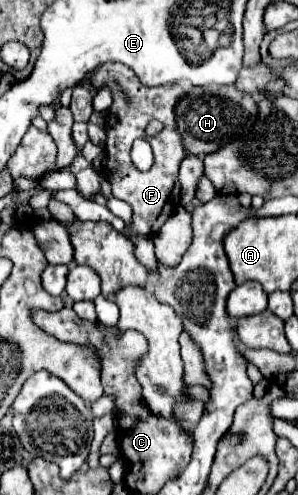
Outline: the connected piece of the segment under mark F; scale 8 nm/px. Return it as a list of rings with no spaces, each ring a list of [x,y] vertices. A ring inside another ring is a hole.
[[[103,64],[99,66],[95,78],[95,88],[99,90],[101,84],[109,84],[113,90],[113,104],[105,112],[107,118],[107,142],[105,142],[105,154],[107,162],[103,168],[103,174],[113,186],[113,196],[127,202],[133,208],[131,224],[125,226],[123,234],[131,240],[133,236],[153,236],[159,232],[159,228],[167,222],[167,218],[173,212],[173,204],[179,202],[179,160],[187,154],[183,144],[179,142],[179,136],[175,132],[175,120],[173,120],[173,108],[185,92],[177,86],[173,88],[147,88],[139,84],[139,78],[131,68],[123,68],[123,64]],[[149,120],[161,120],[165,124],[163,132],[159,132],[155,138],[145,136],[145,126]],[[135,138],[145,138],[155,154],[155,162],[149,172],[139,172],[129,156],[131,144]]]

